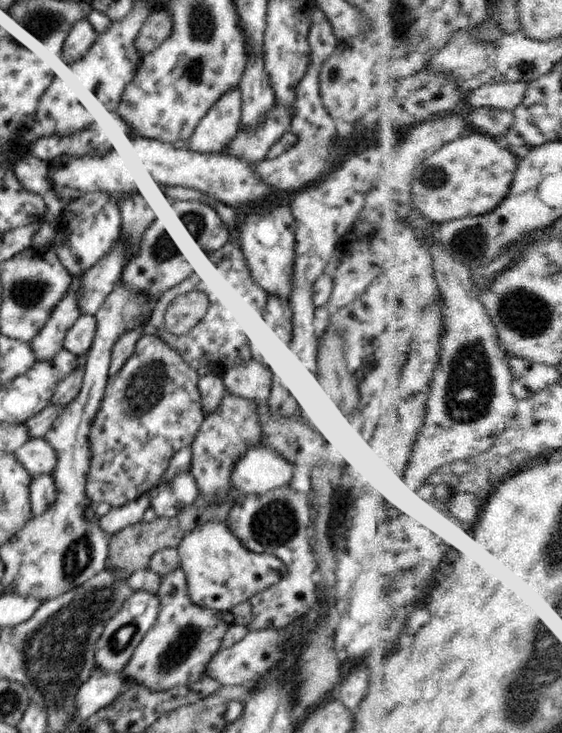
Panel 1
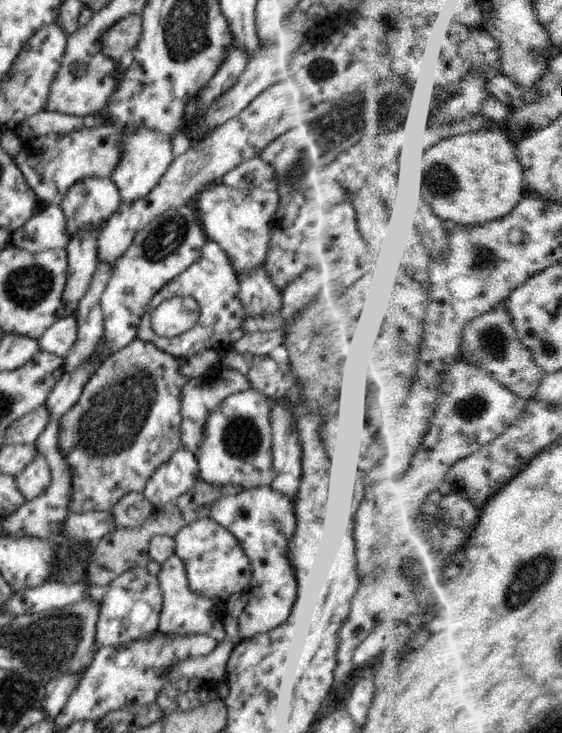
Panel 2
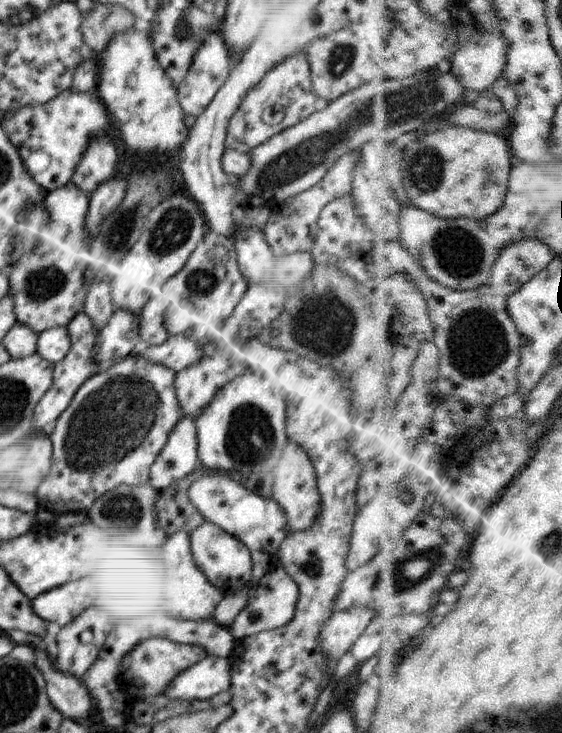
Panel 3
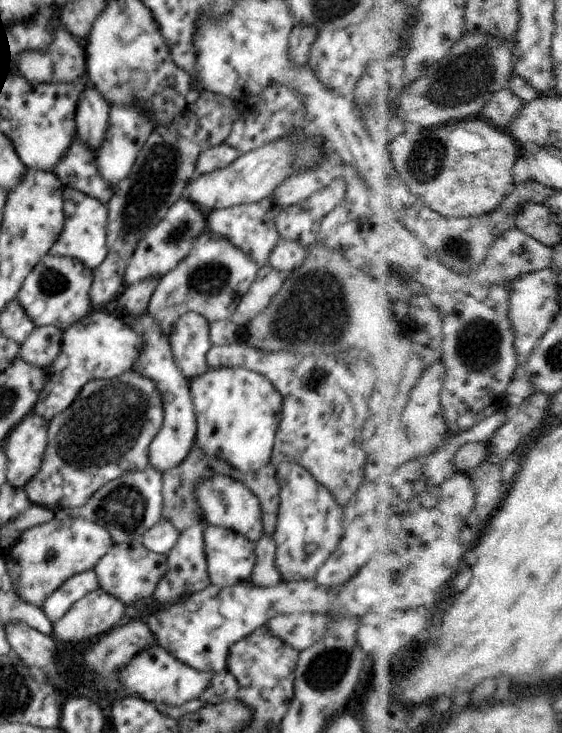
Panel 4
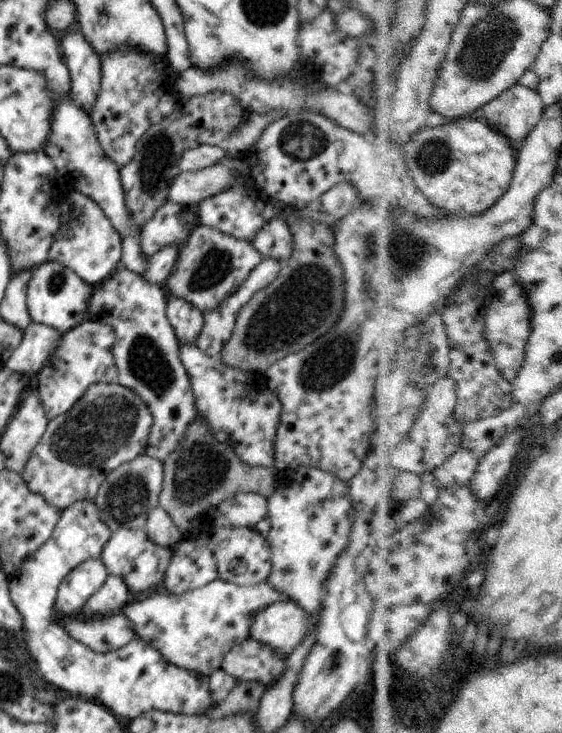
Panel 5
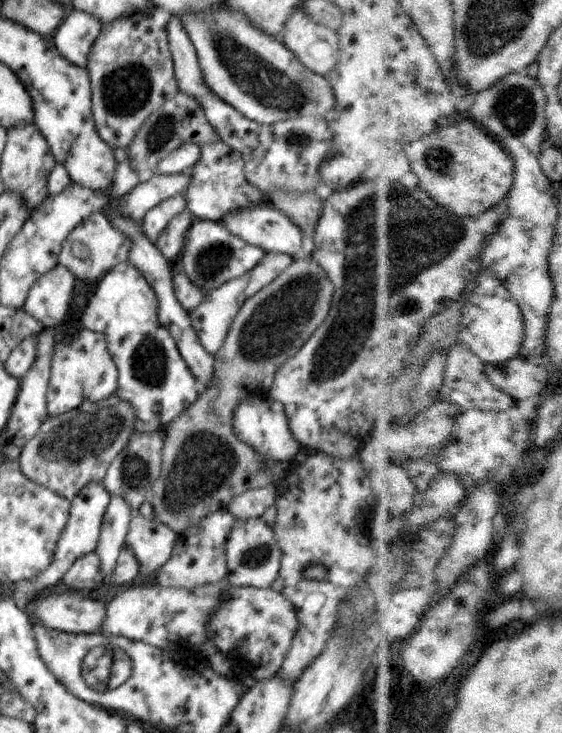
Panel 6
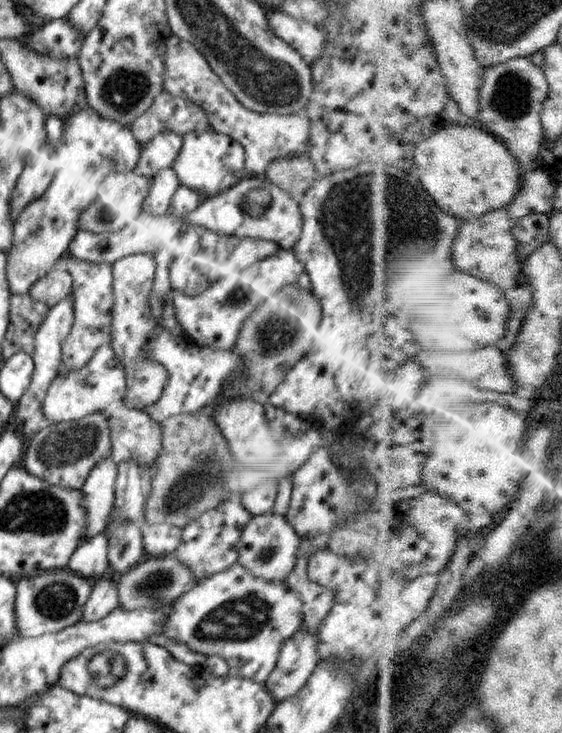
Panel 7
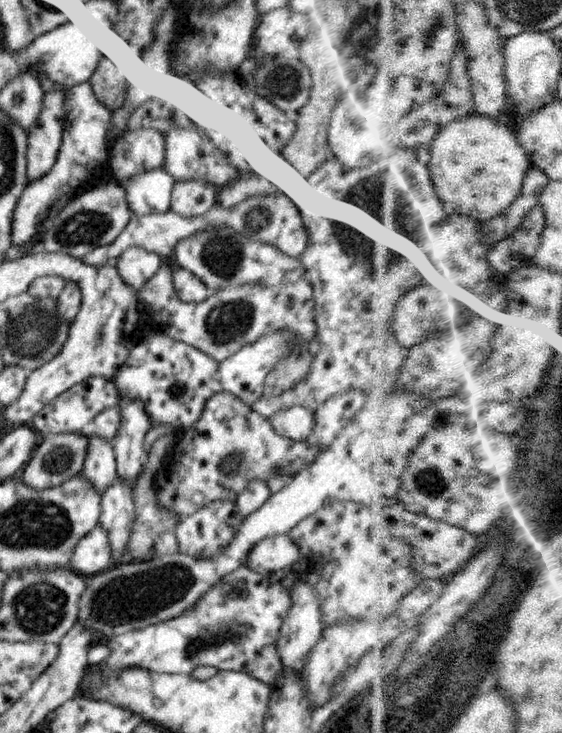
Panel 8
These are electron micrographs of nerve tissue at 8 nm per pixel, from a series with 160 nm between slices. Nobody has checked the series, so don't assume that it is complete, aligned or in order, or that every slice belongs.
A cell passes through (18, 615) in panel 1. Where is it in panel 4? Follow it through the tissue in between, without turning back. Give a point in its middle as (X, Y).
(59, 603)

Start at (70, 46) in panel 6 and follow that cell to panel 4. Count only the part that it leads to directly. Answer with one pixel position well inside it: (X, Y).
(92, 111)

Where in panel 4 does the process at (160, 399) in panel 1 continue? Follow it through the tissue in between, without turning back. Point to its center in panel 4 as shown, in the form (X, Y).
(108, 431)

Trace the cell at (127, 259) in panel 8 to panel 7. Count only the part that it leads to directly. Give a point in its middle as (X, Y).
(133, 327)

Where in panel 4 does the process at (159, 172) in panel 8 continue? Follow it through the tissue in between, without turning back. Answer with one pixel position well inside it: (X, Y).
(165, 247)

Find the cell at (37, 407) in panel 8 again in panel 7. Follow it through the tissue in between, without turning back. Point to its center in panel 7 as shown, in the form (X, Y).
(93, 284)

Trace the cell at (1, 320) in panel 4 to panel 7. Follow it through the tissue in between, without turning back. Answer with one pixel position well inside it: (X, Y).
(93, 147)

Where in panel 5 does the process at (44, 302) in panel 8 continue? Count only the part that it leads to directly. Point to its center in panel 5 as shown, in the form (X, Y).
(0, 340)

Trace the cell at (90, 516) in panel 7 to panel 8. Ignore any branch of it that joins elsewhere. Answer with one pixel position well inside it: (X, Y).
(100, 469)

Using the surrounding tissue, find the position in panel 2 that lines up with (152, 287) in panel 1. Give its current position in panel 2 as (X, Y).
(149, 285)

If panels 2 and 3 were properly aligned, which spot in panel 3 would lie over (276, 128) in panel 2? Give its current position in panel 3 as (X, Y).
(280, 124)

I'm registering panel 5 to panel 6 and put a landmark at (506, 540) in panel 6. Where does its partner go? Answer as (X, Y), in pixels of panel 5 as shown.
(506, 540)

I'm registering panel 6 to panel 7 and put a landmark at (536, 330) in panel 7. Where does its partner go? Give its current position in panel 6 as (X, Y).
(539, 332)

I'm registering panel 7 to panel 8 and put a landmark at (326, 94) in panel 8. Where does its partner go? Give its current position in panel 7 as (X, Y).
(316, 96)

